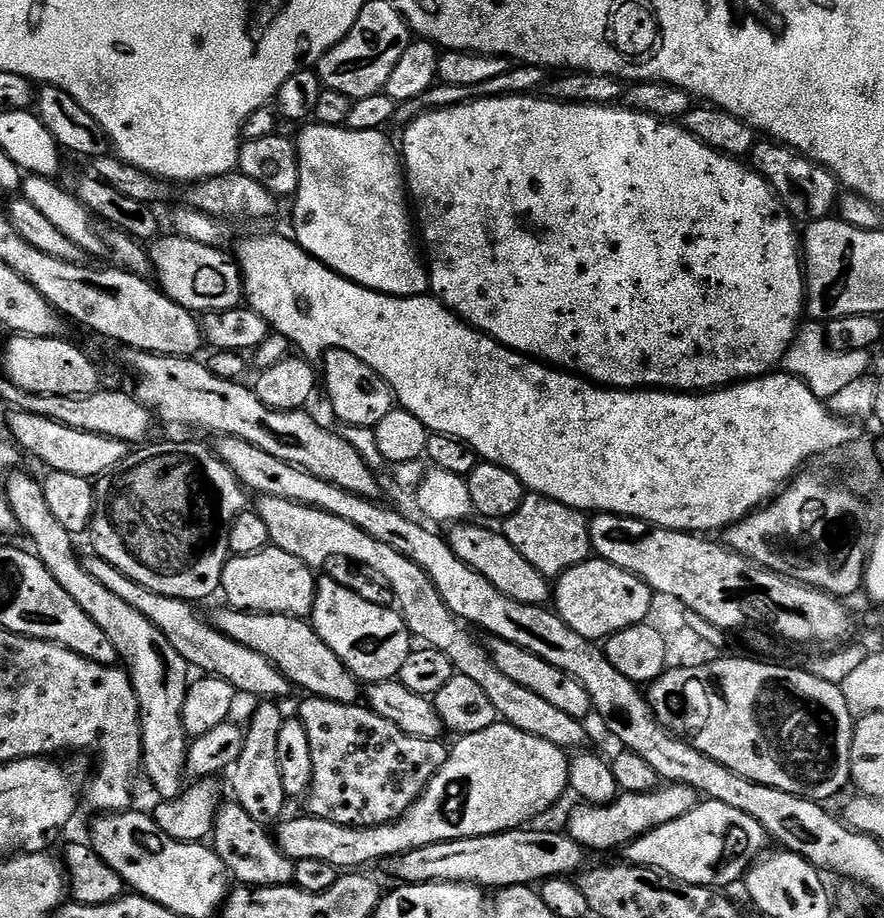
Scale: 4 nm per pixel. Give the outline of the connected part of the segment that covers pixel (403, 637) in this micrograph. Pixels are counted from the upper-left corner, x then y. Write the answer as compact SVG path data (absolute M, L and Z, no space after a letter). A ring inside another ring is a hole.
M321 579L317 583L310 623L318 638L322 638L357 681L365 685L397 679L402 662L414 651L414 637L395 607L383 608L372 600L363 600L336 580Z

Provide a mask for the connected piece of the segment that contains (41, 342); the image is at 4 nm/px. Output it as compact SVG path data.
M19 334L11 337L8 344L8 353L4 356L3 375L14 386L27 392L42 394L43 396L89 396L92 392L101 391L100 372L96 364L76 344L71 344L65 338L54 336L22 336Z

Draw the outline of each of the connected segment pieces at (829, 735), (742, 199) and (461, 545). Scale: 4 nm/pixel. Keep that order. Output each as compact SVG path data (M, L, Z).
M728 656L710 662L697 669L667 669L659 678L653 680L647 689L646 697L652 706L652 713L663 728L667 728L674 736L679 736L694 746L702 754L714 758L722 766L726 766L734 774L742 778L750 778L750 782L758 782L762 786L774 786L774 790L786 790L786 794L805 796L808 800L828 802L844 787L849 787L852 778L852 730L854 717L846 706L846 698L839 684L831 684L805 671L803 667L783 668L780 664L763 664L760 660L743 660L740 656Z
M536 94L519 96L499 96L489 100L469 100L466 104L456 104L453 108L437 108L425 111L403 129L402 167L406 173L406 188L414 205L414 216L418 221L418 232L426 249L426 267L430 281L431 295L452 309L460 319L477 328L486 336L491 336L497 344L504 344L524 356L531 356L549 366L579 374L601 386L617 390L675 390L689 394L711 392L718 388L735 386L746 380L775 373L783 365L786 350L796 336L798 325L806 316L806 273L802 259L802 236L797 221L789 216L780 202L780 197L762 178L756 169L739 159L723 156L710 146L698 142L679 123L659 120L645 112L633 112L627 106L601 106L598 104L562 104L559 100L541 98Z
M471 524L457 525L449 531L452 533L447 533L447 542L456 557L466 562L466 566L470 566L478 574L482 574L482 578L486 578L490 586L506 594L506 598L514 598L514 602L523 604L547 605L550 600L549 577L534 570L534 566L530 566L530 562L526 562L526 558L518 554L518 550L514 550L514 546L510 546L510 542L504 537L503 531L491 532L488 528L479 528L478 525Z

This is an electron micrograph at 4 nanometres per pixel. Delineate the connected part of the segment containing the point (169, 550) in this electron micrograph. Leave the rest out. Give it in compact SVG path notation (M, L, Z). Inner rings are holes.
M151 444L129 451L128 456L120 463L119 468L95 481L96 509L92 515L90 525L91 551L95 555L101 556L106 562L110 562L110 566L118 566L118 570L122 570L122 574L126 574L126 578L146 586L146 590L151 592L189 602L197 602L196 600L204 600L207 596L217 595L220 592L222 570L226 566L230 555L228 551L228 531L234 517L242 514L249 507L247 500L249 497L246 495L246 489L240 483L238 477L220 461L220 457L209 445L207 448L204 444Z

